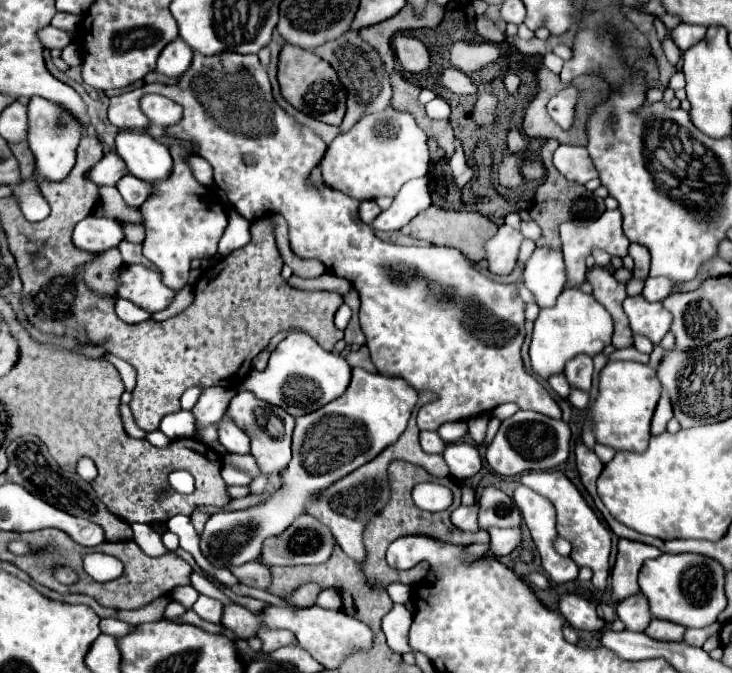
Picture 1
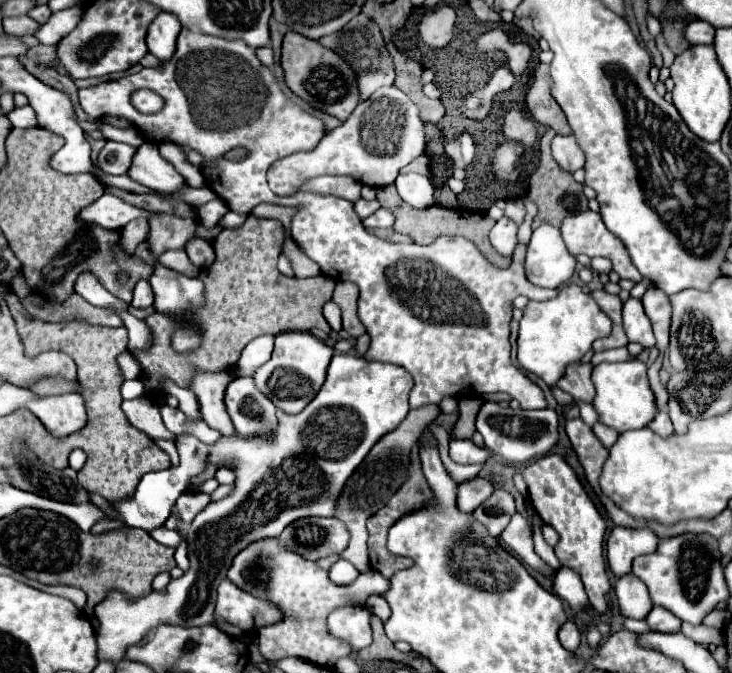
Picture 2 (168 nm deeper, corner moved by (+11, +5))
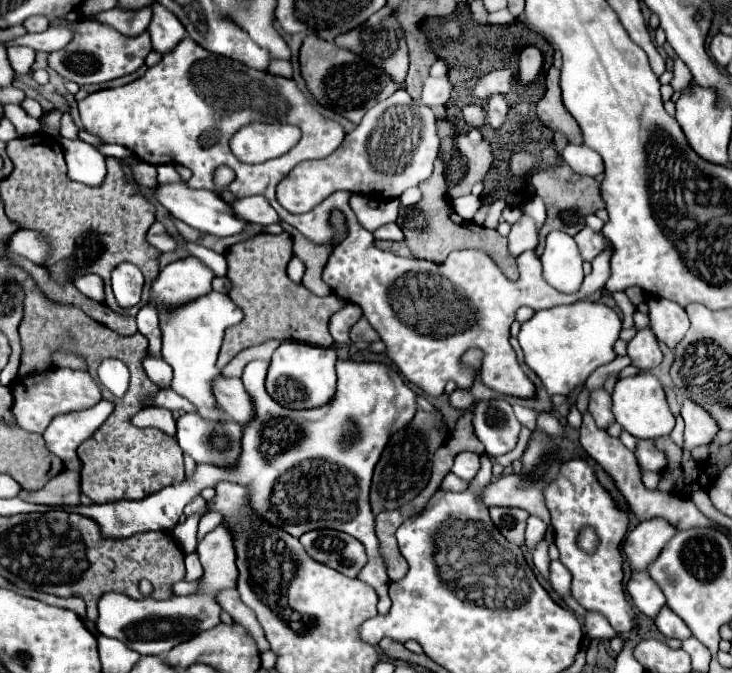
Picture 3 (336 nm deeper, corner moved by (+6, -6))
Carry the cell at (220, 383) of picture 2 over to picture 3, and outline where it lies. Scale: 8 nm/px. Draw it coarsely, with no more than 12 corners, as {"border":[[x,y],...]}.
{"border":[[216,291],[160,313],[170,389],[222,419],[212,379],[244,313]]}

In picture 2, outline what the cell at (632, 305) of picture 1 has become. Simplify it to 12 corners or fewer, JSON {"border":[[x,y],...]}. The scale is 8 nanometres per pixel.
{"border":[[641,300],[623,302],[623,328],[629,342],[655,344]]}

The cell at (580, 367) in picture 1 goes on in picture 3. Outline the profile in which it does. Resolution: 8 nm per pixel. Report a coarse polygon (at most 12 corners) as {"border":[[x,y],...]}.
{"border":[[604,389],[592,391],[588,411],[600,429],[616,421],[612,397]]}

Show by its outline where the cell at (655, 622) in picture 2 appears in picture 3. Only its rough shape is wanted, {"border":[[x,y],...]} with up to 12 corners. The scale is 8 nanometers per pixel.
{"border":[[670,607],[654,621],[666,637],[692,637],[692,631]]}

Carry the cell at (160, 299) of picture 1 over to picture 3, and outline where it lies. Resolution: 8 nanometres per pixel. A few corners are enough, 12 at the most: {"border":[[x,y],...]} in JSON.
{"border":[[154,305],[136,315],[138,331],[150,341],[150,355],[162,357],[162,333]]}

